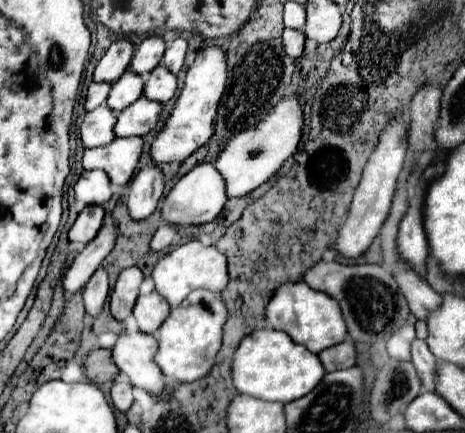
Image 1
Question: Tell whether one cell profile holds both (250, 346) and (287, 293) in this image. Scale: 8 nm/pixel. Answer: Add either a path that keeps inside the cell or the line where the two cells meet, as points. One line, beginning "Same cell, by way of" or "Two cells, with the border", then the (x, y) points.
Two cells, with the border (266, 326), (285, 332), (295, 343), (302, 344), (310, 352), (318, 355)

